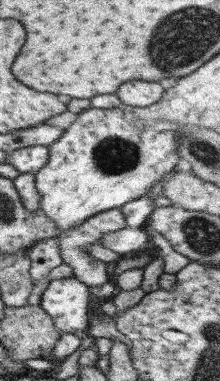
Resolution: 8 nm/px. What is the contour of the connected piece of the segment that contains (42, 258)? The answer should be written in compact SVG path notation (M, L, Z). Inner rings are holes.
M44 238L27 250L30 267L28 273L35 287L35 292L43 292L47 286L47 276L49 270L62 263L58 239Z

